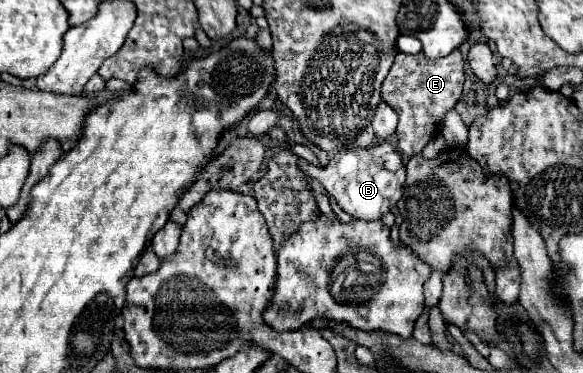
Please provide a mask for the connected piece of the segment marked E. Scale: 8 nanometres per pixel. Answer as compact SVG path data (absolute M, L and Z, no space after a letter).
M452 51L446 57L428 61L422 53L406 55L398 53L392 69L388 71L380 93L382 99L398 113L396 149L402 157L418 155L432 137L436 137L444 117L454 109L464 85L464 59L460 51Z

